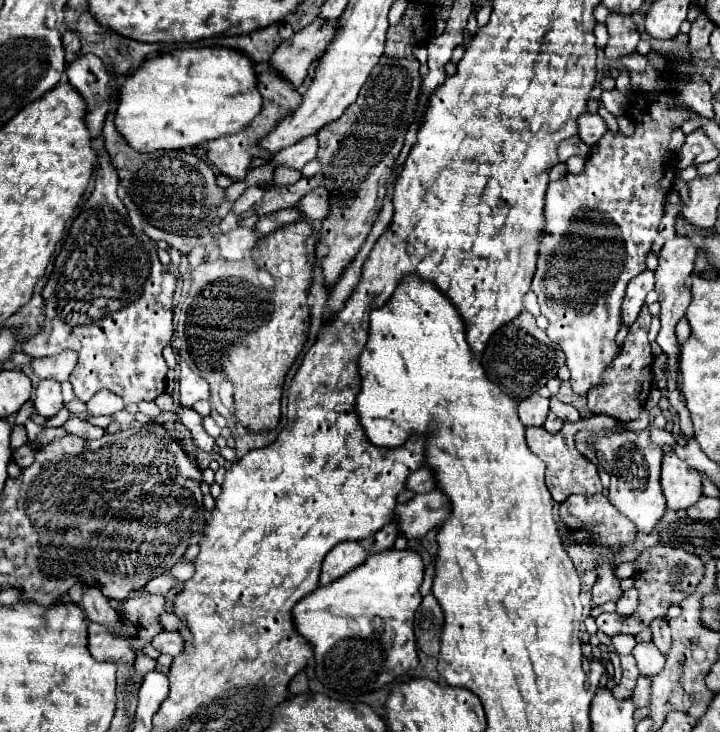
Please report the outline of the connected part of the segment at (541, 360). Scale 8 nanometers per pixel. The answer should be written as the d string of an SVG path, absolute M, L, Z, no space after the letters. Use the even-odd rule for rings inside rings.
M523 310L515 320L501 326L489 340L483 356L481 366L485 368L487 378L497 384L507 396L511 396L517 404L529 394L539 392L541 386L547 384L549 378L557 376L557 370L565 364L563 350L549 340L545 330L541 330L535 322L535 316Z

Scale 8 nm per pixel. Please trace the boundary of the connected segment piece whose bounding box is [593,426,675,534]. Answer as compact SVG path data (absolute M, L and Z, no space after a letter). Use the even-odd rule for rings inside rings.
M651 426L639 436L627 436L621 438L619 434L609 434L603 438L597 438L593 442L593 448L597 452L597 462L603 466L603 470L611 476L609 486L609 500L611 504L625 514L641 532L651 532L663 518L667 506L665 496L661 490L661 458L663 458L663 446L673 446L675 440L667 436L663 430ZM641 452L641 456L639 456Z

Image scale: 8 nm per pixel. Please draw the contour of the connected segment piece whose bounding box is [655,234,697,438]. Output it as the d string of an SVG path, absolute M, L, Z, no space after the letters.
M675 234L673 238L669 238L665 242L665 246L661 248L659 252L659 266L655 270L655 290L659 292L659 304L661 304L661 330L659 330L659 336L657 336L657 344L663 348L663 352L667 354L667 366L669 366L669 376L667 376L667 398L671 402L671 408L677 410L679 414L679 422L681 422L681 432L691 438L693 436L693 426L691 426L691 418L689 418L689 410L685 408L683 404L683 396L679 394L677 390L677 376L675 376L675 370L677 370L677 358L679 358L679 350L677 350L677 344L675 344L675 324L685 316L685 310L691 302L691 272L693 272L693 262L695 262L695 254L697 254L697 248L693 242L689 242L689 236L687 234Z

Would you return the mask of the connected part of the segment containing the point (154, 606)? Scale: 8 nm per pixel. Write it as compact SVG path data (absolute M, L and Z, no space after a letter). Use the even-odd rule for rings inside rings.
M135 590L131 596L123 602L123 608L119 612L121 618L121 634L109 634L107 626L89 624L89 652L95 660L113 660L119 664L125 664L129 668L135 666L137 654L143 654L143 648L151 644L153 636L161 634L165 628L159 622L159 616L165 614L165 596L163 594L149 594L145 590Z

